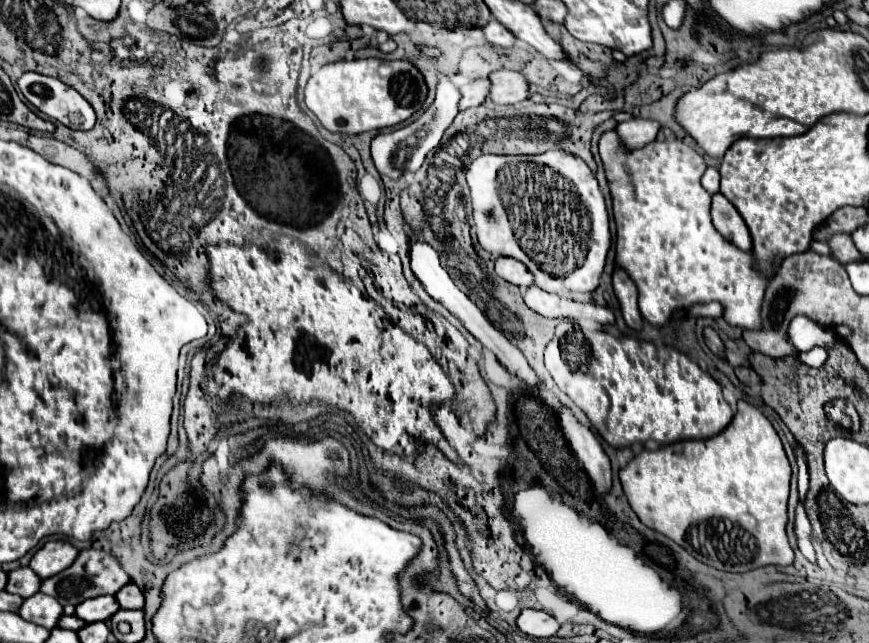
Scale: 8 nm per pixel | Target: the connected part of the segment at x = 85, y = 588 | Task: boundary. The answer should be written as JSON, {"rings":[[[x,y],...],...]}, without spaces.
{"rings":[[[89,548],[89,550],[83,550],[79,554],[79,558],[67,570],[59,572],[57,576],[47,578],[43,582],[43,586],[41,586],[41,592],[57,598],[61,604],[73,604],[73,606],[77,606],[83,600],[89,600],[89,598],[95,598],[95,596],[117,594],[129,582],[131,582],[131,578],[127,576],[127,572],[121,568],[119,560],[113,554]]]}

